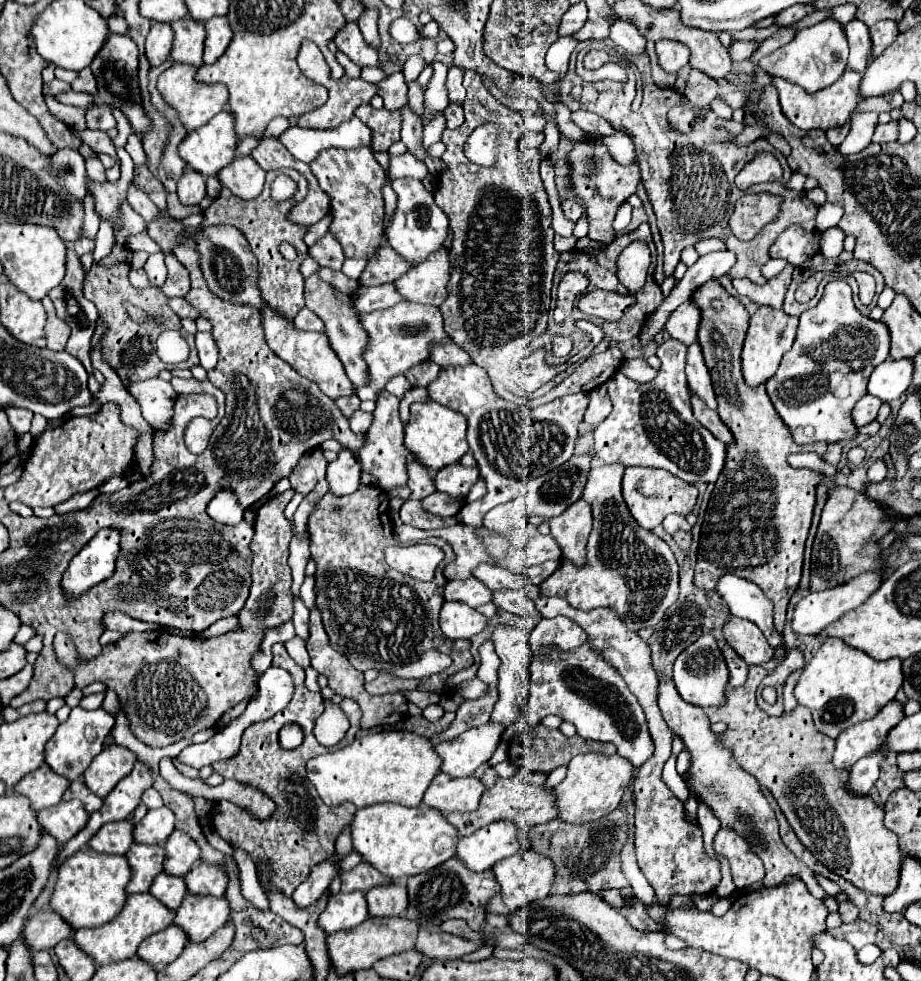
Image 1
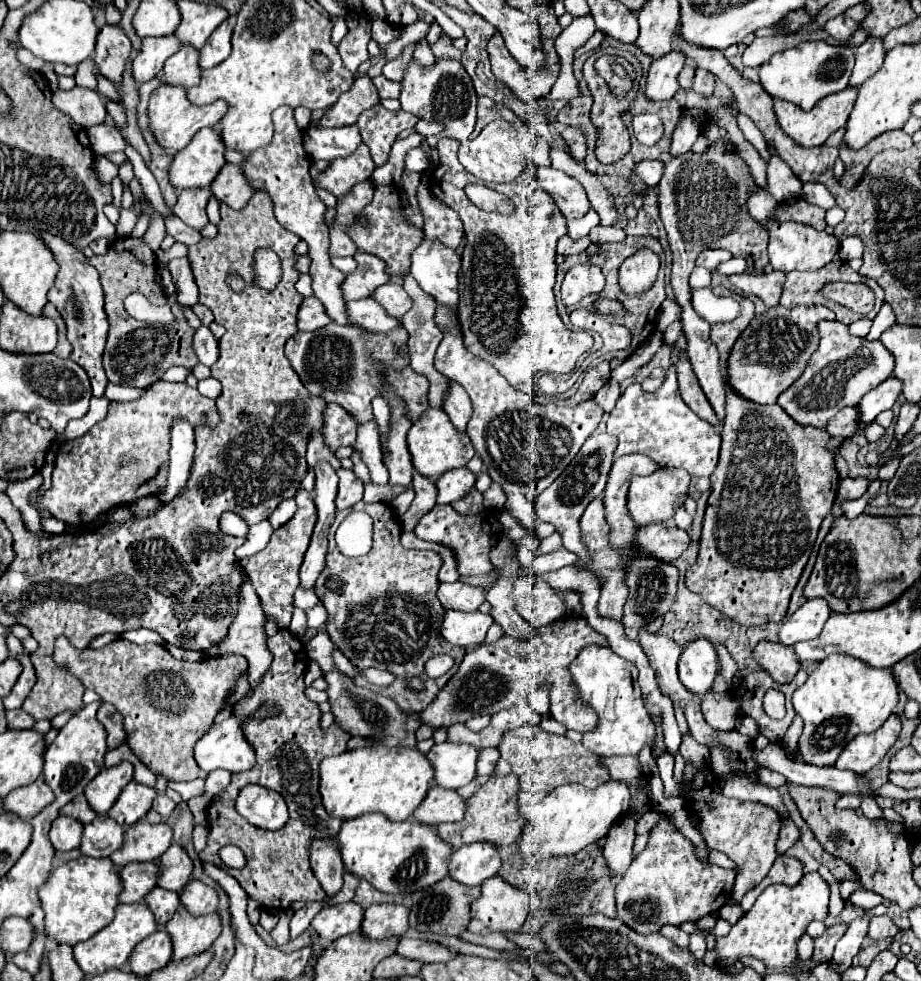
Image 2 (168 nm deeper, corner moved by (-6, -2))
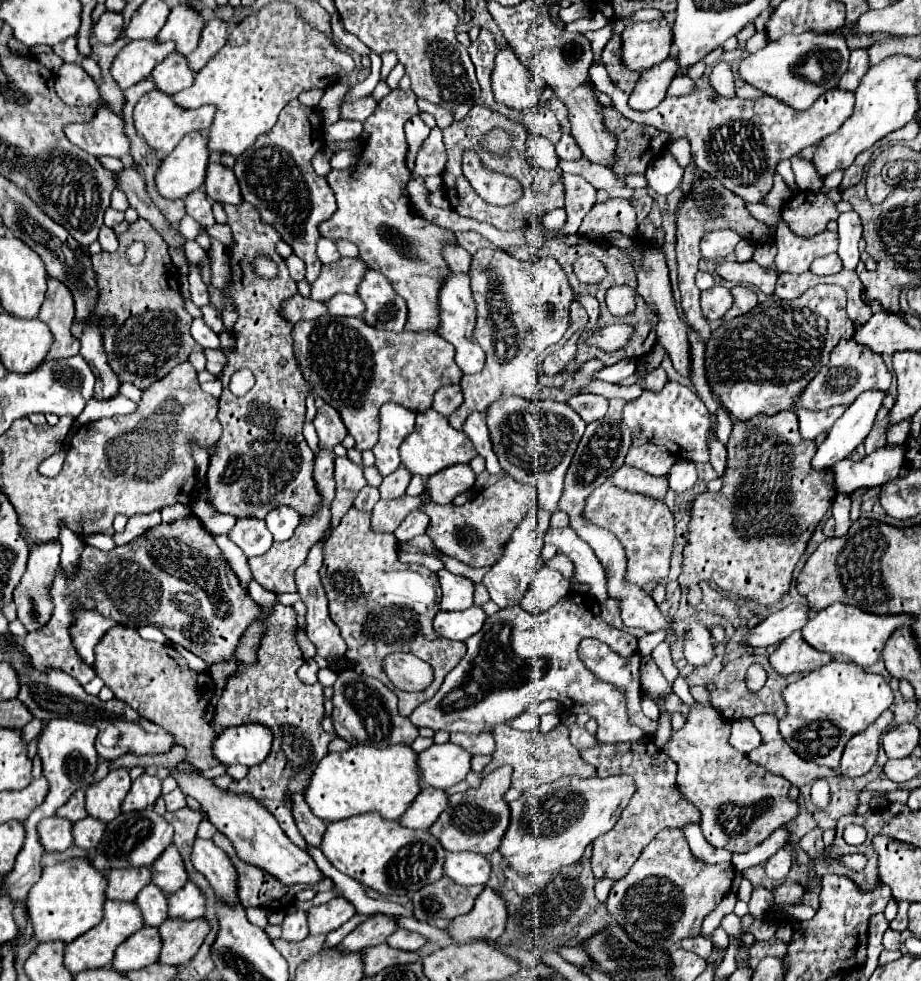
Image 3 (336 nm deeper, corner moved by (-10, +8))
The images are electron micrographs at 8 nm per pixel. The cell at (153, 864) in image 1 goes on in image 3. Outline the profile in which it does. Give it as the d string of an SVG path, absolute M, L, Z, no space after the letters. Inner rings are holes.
M125 867L125 869L111 869L107 887L107 899L117 901L135 901L137 893L151 883L151 869L149 867Z

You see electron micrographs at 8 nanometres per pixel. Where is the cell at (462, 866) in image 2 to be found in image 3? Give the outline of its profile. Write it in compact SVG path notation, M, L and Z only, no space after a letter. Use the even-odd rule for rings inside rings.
M475 851L447 853L445 875L449 875L455 883L485 885L489 881L489 873L491 873L491 863L481 853Z

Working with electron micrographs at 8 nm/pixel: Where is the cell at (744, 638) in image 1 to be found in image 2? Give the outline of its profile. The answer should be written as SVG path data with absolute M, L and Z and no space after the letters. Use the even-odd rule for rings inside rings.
M761 641L757 649L753 651L755 661L771 673L771 679L779 685L791 683L797 671L801 669L801 661L793 653L793 647L785 647L779 643L767 643Z

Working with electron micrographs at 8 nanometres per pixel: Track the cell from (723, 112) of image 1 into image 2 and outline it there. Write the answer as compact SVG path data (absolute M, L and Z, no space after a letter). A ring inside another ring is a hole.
M771 157L769 165L767 165L767 177L769 177L769 185L765 187L773 197L777 197L777 201L787 201L791 197L799 197L803 183L797 181L797 177L791 173L789 165L785 165L785 161L781 161L779 157Z

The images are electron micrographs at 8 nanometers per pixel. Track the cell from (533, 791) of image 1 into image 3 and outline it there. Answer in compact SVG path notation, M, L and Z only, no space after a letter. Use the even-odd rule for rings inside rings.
M503 765L489 773L477 789L467 789L463 793L455 793L449 797L449 807L443 815L431 825L433 835L441 841L447 851L477 851L481 855L493 853L507 831L509 825L509 805L505 801L505 793L511 787L511 767Z

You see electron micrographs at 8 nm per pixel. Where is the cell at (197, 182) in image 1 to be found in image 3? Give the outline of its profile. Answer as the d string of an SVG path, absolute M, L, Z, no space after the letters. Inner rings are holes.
M205 189L193 191L189 197L185 197L185 205L187 205L187 215L191 215L199 225L209 227L215 223L211 213L211 201L207 199Z

